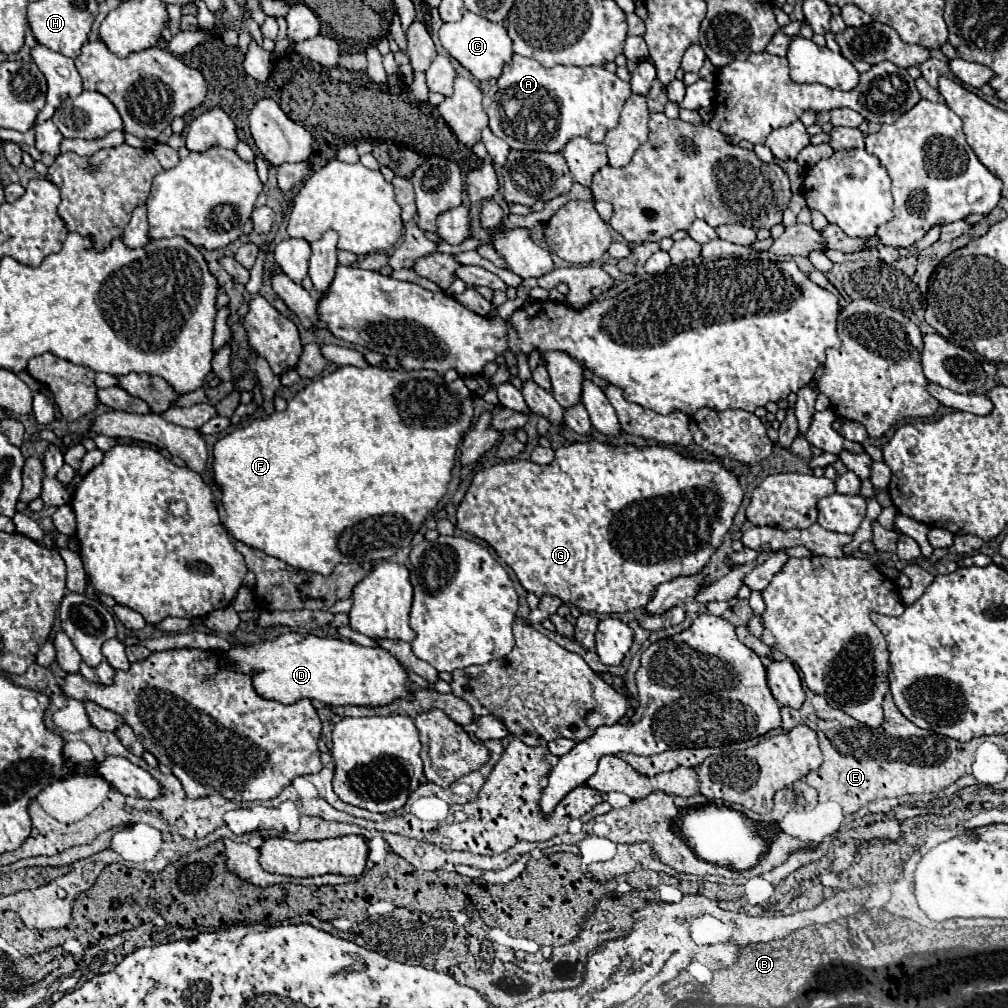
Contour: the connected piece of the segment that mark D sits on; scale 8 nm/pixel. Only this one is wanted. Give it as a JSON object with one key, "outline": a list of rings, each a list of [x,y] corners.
{"outline":[[[286,633],[276,641],[254,643],[244,647],[232,647],[224,653],[224,661],[234,663],[238,671],[258,671],[254,675],[254,687],[258,695],[264,699],[274,699],[284,705],[296,703],[298,699],[316,699],[324,705],[364,705],[364,707],[382,707],[390,705],[396,699],[412,701],[414,695],[410,691],[410,679],[406,667],[386,649],[382,647],[364,647],[352,641],[336,639],[336,637],[316,637],[316,635],[300,635],[300,633]]]}

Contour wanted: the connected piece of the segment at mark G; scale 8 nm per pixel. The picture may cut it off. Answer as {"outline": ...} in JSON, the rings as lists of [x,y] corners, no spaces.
{"outline":[[[584,441],[584,443],[570,443],[562,445],[556,451],[556,459],[550,465],[536,465],[532,461],[502,461],[498,465],[492,465],[488,469],[482,469],[474,475],[462,503],[458,505],[456,511],[456,527],[468,533],[470,537],[476,537],[484,543],[488,543],[496,555],[516,573],[518,581],[528,593],[534,593],[536,597],[544,593],[558,595],[564,603],[572,603],[574,607],[590,613],[626,613],[636,607],[646,607],[648,601],[654,597],[656,587],[672,581],[674,577],[680,575],[694,575],[698,573],[712,553],[720,547],[724,535],[732,527],[734,515],[738,507],[742,505],[744,491],[736,479],[736,475],[726,469],[718,461],[704,461],[704,459],[694,459],[686,457],[672,447],[666,445],[650,445],[650,447],[636,447],[636,445],[624,445],[616,447],[610,443],[600,443],[600,441]]]}

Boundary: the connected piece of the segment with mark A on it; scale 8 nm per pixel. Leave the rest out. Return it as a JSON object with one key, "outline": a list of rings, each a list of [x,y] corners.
{"outline":[[[514,55],[510,63],[504,65],[502,77],[490,87],[484,95],[484,111],[490,119],[490,129],[504,139],[512,149],[526,151],[562,151],[572,137],[586,137],[594,143],[604,141],[606,133],[616,127],[624,101],[630,95],[630,83],[622,81],[616,73],[610,73],[606,67],[562,67],[552,69],[542,67],[536,59]]]}

